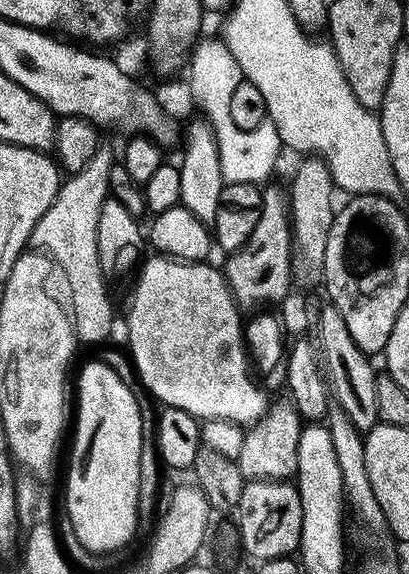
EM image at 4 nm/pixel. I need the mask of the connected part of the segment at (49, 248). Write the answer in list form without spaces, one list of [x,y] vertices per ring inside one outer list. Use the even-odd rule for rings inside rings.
[[[100,147],[93,159],[81,167],[81,171],[70,174],[60,184],[49,211],[45,211],[37,227],[33,227],[29,242],[32,250],[46,253],[58,272],[60,269],[67,276],[67,285],[71,288],[70,308],[73,310],[75,336],[87,345],[102,346],[102,341],[110,335],[115,325],[115,309],[107,294],[108,278],[97,255],[97,219],[101,219],[101,207],[109,200],[109,171],[115,164],[116,150],[114,153],[107,147]]]

